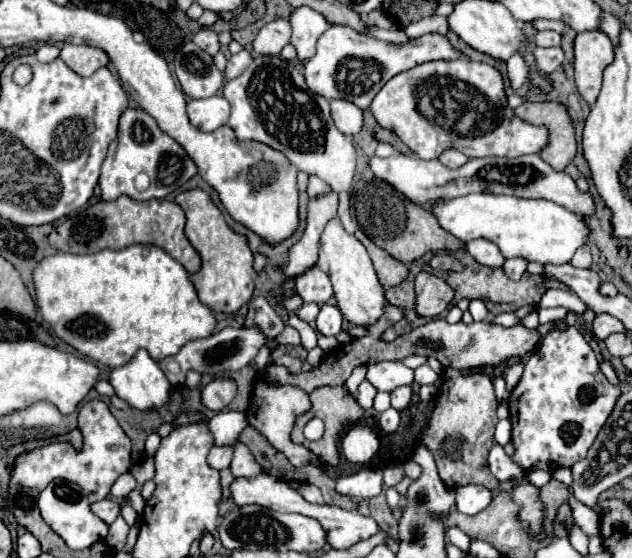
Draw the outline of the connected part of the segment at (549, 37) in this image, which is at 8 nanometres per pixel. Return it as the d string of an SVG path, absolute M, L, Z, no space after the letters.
M537 32L535 44L537 46L559 46L561 36L557 32Z

